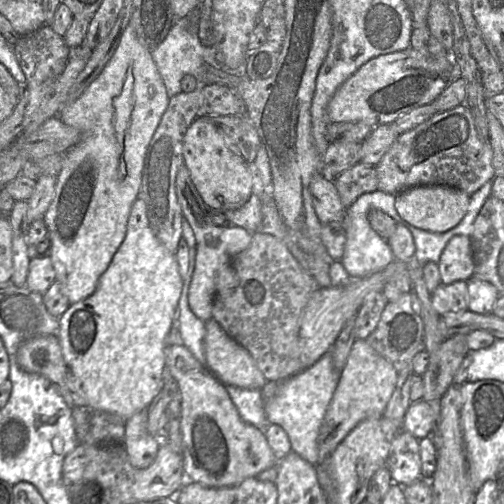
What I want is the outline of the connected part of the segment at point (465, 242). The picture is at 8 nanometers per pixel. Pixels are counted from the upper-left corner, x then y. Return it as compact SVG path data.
M465 235L452 237L444 248L437 265L443 284L468 281L474 276L475 269L471 238Z

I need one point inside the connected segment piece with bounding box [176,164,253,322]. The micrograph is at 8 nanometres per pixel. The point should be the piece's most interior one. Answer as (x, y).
(217, 245)

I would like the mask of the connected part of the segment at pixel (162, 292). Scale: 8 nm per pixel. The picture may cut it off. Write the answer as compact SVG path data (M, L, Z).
M138 197L132 207L127 224L126 236L113 256L113 259L100 276L95 292L88 298L70 305L59 318L59 341L63 356L69 369L79 378L82 390L87 398L89 407L115 416L126 421L135 413L147 409L154 398L164 386L163 372L166 366L166 338L171 331L174 320L177 317L178 303L182 293L184 280L179 271L179 264L175 253L169 251L154 234L147 214L147 206L143 199Z

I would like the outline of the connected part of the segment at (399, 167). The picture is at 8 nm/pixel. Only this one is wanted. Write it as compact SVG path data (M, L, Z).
M463 103L452 109L435 113L425 122L400 134L375 166L378 190L396 195L403 190L421 185L446 185L458 188L469 196L487 181L496 177L492 165L493 149L479 135L469 107Z

